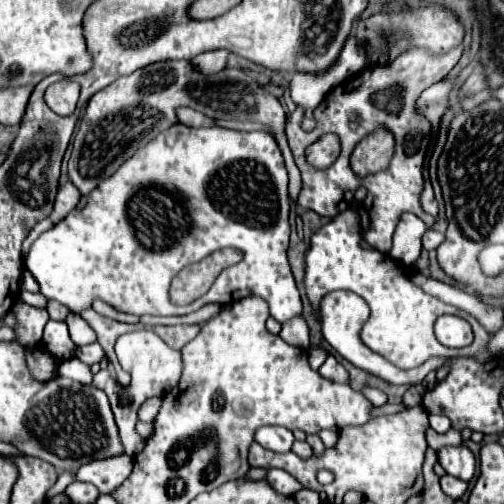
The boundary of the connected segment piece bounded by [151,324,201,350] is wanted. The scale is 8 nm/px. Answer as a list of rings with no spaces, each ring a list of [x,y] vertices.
[[[193,324],[193,326],[157,326],[151,330],[155,330],[157,336],[161,336],[171,348],[181,350],[189,340],[193,340],[197,336],[201,326],[197,326],[197,324]]]

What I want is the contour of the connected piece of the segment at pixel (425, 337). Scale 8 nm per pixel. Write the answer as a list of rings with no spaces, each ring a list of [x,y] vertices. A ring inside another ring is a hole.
[[[353,210],[341,212],[311,236],[311,244],[305,254],[305,290],[311,302],[311,308],[315,312],[319,312],[319,304],[323,296],[333,290],[351,290],[357,296],[361,296],[371,308],[369,320],[361,330],[363,344],[373,352],[381,354],[385,360],[389,360],[401,370],[417,368],[429,358],[437,358],[437,356],[439,358],[471,356],[477,360],[491,358],[491,354],[485,352],[489,332],[479,324],[475,316],[423,292],[417,284],[411,282],[407,268],[403,264],[393,260],[389,254],[383,254],[371,248],[361,248],[359,246],[361,238],[359,216]],[[441,314],[455,314],[465,318],[471,324],[475,334],[473,344],[457,350],[439,344],[433,336],[433,324],[435,324],[435,318]]]

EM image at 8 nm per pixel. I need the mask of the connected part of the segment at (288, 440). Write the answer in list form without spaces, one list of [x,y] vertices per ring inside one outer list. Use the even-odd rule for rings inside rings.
[[[261,426],[255,432],[255,442],[259,442],[263,448],[273,452],[289,452],[295,438],[293,432],[283,426]]]

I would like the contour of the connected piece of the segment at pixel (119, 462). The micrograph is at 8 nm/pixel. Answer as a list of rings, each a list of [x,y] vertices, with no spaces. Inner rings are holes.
[[[121,454],[107,460],[93,460],[81,466],[75,470],[75,480],[95,484],[99,494],[111,494],[129,478],[129,472],[133,472],[133,458]]]

